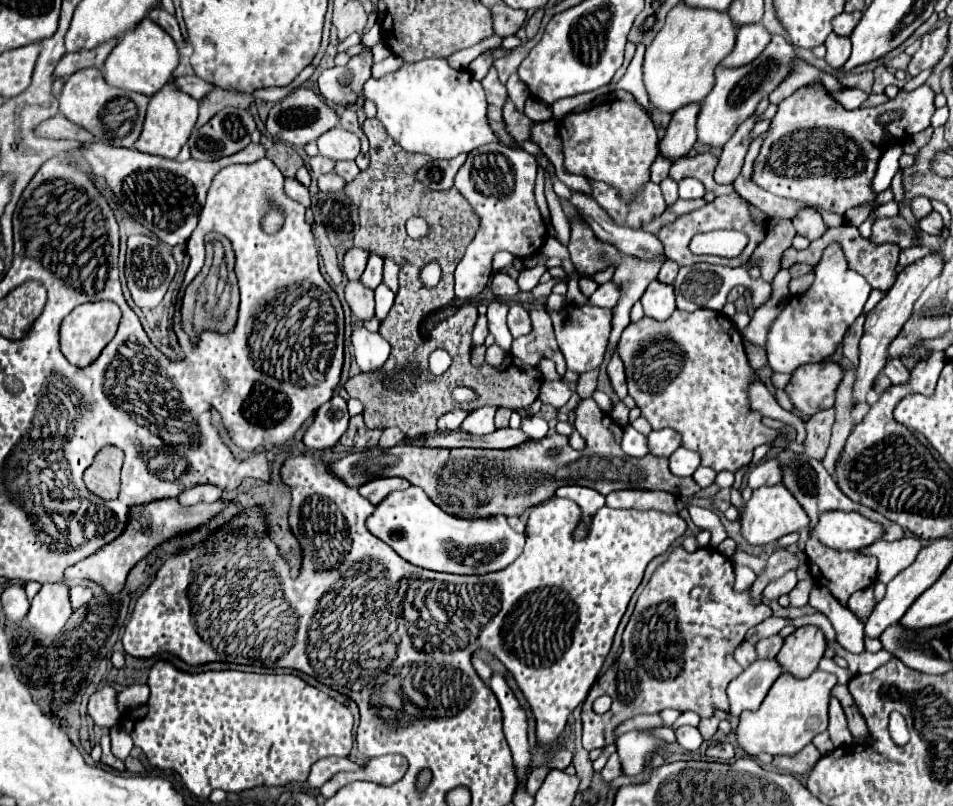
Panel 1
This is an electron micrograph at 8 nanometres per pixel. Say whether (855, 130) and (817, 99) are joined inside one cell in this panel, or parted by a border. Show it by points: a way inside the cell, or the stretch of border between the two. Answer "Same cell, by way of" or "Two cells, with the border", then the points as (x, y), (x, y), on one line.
Same cell, by way of (832, 120)

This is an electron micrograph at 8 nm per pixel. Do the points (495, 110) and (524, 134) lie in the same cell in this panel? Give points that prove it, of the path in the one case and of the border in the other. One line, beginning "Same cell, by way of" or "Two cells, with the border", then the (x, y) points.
Two cells, with the border (507, 97), (506, 101), (504, 102), (504, 105), (502, 106), (502, 116), (506, 132), (515, 140), (516, 144)

